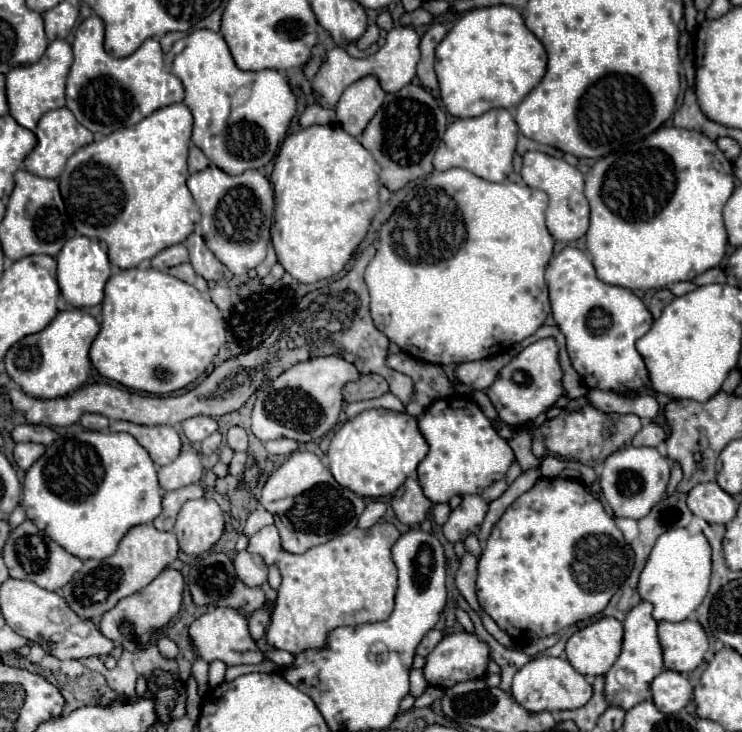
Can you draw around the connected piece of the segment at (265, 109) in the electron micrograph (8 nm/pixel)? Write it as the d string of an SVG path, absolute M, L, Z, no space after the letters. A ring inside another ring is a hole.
M194 30L186 38L178 40L166 56L166 66L184 84L184 90L186 90L184 104L190 108L193 116L192 142L220 170L236 176L250 168L252 170L264 168L276 156L280 140L286 136L286 130L296 114L296 96L282 72L266 68L266 70L260 70L258 78L256 78L256 72L240 70L234 64L224 38L212 30Z

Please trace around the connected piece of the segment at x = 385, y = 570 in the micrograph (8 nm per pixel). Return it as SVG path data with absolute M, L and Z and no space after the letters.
M378 522L368 530L356 528L340 538L332 538L332 542L314 546L304 554L288 554L278 542L274 524L258 530L250 538L248 550L260 554L268 566L276 564L282 574L266 642L272 648L296 654L304 646L320 646L324 634L336 626L358 626L388 618L396 594L396 566L390 548L398 538L400 532L394 524Z

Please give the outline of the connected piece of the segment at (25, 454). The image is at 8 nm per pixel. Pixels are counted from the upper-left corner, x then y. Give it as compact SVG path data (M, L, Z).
M22 442L14 446L14 460L22 470L28 470L32 466L32 462L36 462L36 458L40 458L40 454L44 454L44 446L36 444L36 442Z

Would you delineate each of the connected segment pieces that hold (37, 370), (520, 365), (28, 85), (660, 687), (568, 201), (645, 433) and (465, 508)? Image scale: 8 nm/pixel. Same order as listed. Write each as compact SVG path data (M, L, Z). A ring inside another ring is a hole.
M62 310L42 332L24 336L6 352L6 372L28 396L44 400L66 396L80 388L88 378L88 350L98 330L100 326L90 314L80 310Z
M542 338L542 340L536 340L534 344L526 346L510 364L506 364L500 370L496 382L486 390L486 396L494 404L498 418L512 428L520 428L526 422L544 414L548 408L552 408L558 402L558 398L562 394L564 394L562 368L558 362L558 346L556 346L554 338ZM516 372L522 372L526 376L526 380L522 384L518 384L514 380Z
M52 40L48 44L46 54L36 64L16 66L8 72L6 76L8 106L10 106L10 114L20 126L28 130L36 130L36 124L42 114L46 114L48 110L62 108L66 104L64 90L66 90L66 78L70 66L72 66L72 46L66 40Z
M664 670L654 678L652 694L654 694L654 704L660 712L674 714L688 704L692 696L692 684L680 672Z
M526 152L520 174L522 174L522 180L530 188L538 188L548 194L550 204L546 210L546 226L554 240L574 242L586 234L586 230L588 230L588 200L584 198L584 176L578 168L570 166L562 158L554 158L544 152Z
M648 422L642 426L642 430L636 434L636 438L632 440L634 446L658 446L660 442L666 440L666 432L654 424L654 422Z
M480 494L462 496L460 506L450 512L450 518L442 528L444 536L450 542L458 542L468 538L470 534L478 534L486 510L488 510L488 502Z

